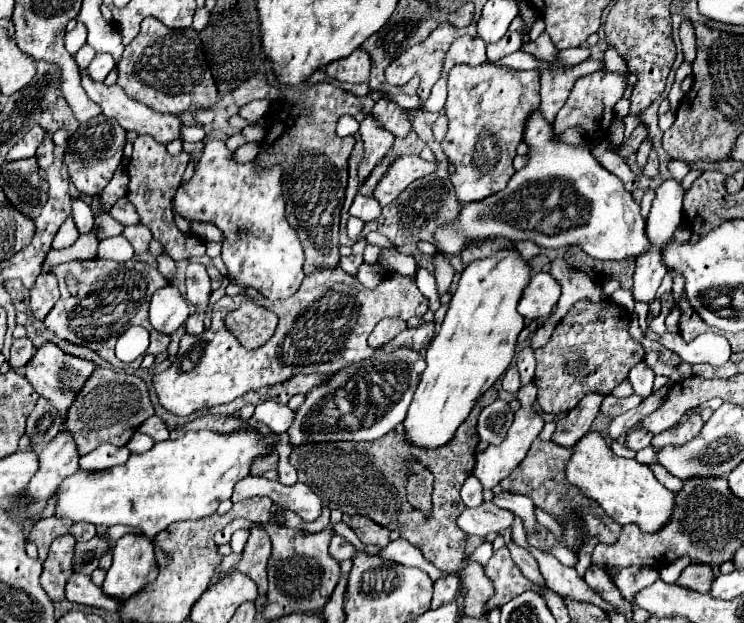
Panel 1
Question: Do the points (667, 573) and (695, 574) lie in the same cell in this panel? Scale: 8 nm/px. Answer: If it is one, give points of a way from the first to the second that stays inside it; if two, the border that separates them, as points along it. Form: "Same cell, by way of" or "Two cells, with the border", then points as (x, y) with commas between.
Two cells, with the border (676, 584), (678, 577), (682, 574), (682, 571), (686, 567), (688, 567), (688, 565), (699, 564)

